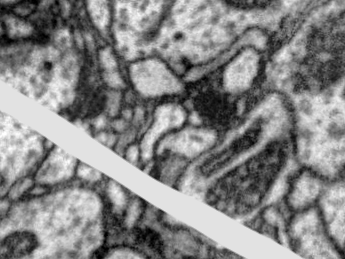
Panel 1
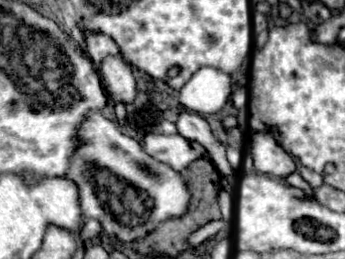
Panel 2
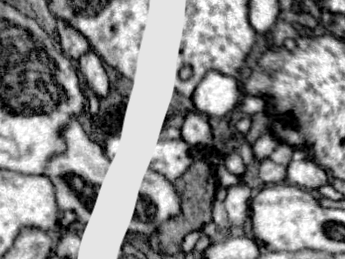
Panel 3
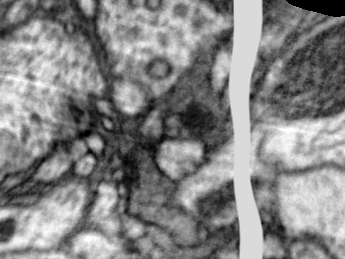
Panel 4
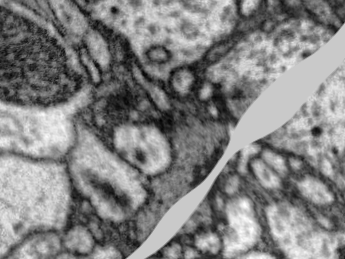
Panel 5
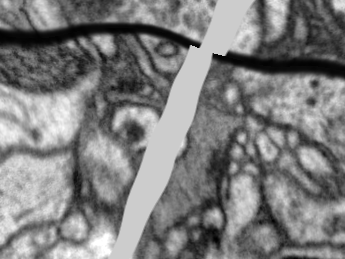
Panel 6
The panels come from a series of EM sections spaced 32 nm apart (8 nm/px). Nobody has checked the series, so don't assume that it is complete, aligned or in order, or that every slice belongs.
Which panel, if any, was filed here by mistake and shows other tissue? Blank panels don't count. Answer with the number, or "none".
none

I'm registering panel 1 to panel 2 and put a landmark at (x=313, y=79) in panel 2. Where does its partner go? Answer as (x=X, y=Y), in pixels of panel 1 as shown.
(x=29, y=70)

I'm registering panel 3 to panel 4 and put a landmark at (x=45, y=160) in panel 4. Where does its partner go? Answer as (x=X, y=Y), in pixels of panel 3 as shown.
(x=320, y=170)

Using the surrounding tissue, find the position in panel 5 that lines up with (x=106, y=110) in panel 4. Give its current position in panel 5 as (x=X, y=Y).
(x=208, y=93)

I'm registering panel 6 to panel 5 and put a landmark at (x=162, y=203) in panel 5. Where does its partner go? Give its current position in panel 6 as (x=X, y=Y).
(x=181, y=192)

